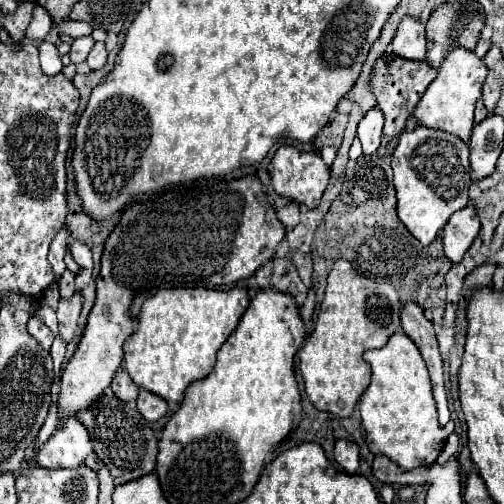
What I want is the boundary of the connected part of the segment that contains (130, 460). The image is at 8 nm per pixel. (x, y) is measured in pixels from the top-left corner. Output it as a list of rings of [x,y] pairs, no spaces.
[[[107,388],[89,410],[77,414],[77,420],[89,430],[95,454],[109,466],[115,484],[137,480],[155,470],[157,436],[151,424],[137,410],[135,402],[121,402],[111,394],[111,388]]]

